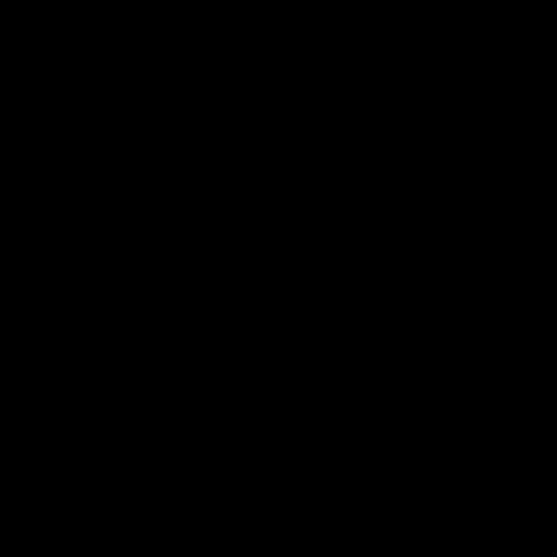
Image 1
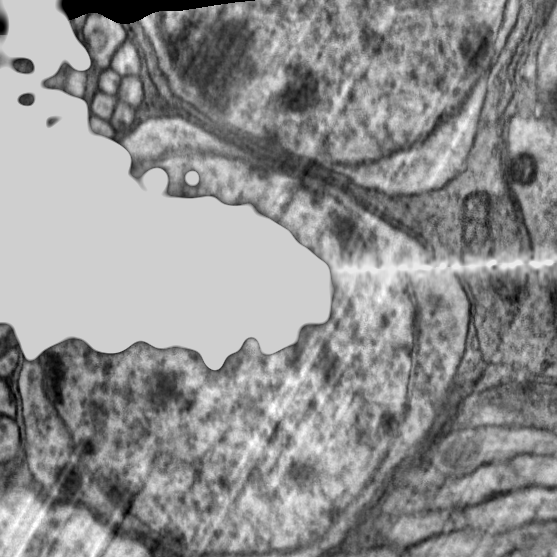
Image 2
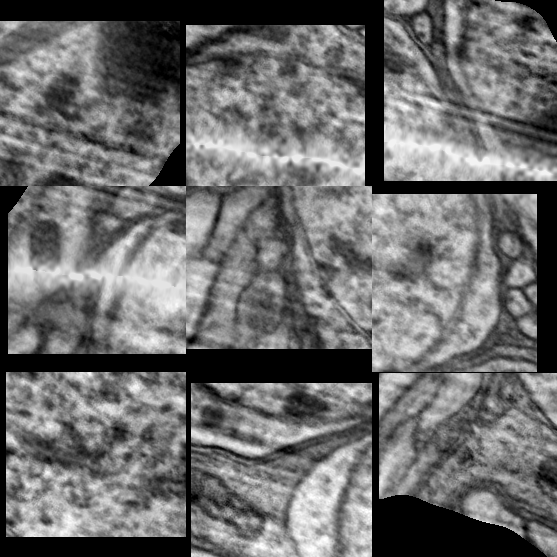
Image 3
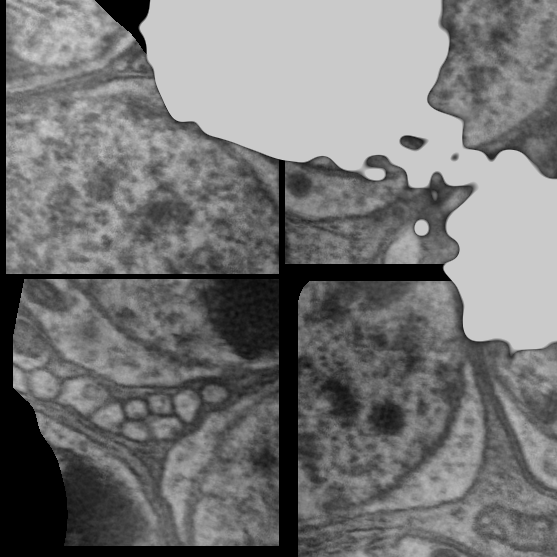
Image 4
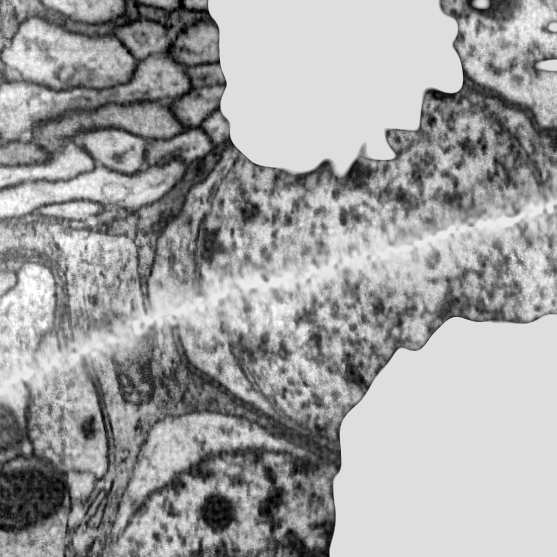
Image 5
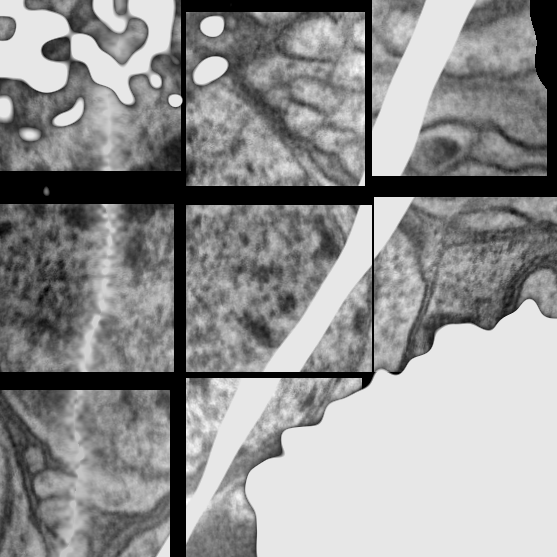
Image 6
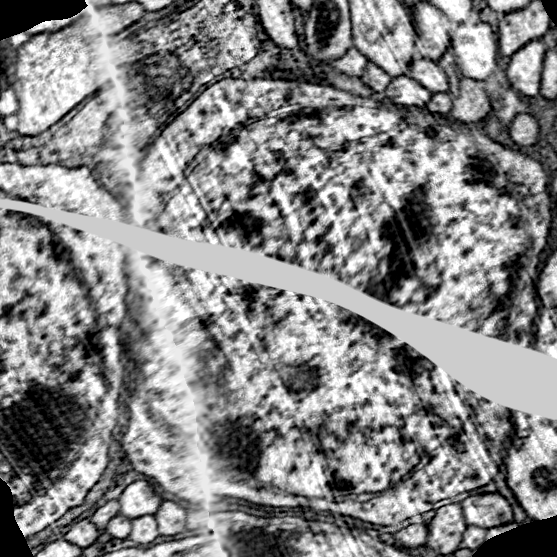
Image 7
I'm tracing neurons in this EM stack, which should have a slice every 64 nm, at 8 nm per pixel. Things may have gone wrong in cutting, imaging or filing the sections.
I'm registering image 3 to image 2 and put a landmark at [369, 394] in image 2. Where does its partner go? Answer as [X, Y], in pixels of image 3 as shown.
[363, 275]

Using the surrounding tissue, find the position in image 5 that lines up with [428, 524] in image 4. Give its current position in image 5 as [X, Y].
[120, 452]

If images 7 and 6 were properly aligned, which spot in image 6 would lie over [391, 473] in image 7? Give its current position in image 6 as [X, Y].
[0, 264]

